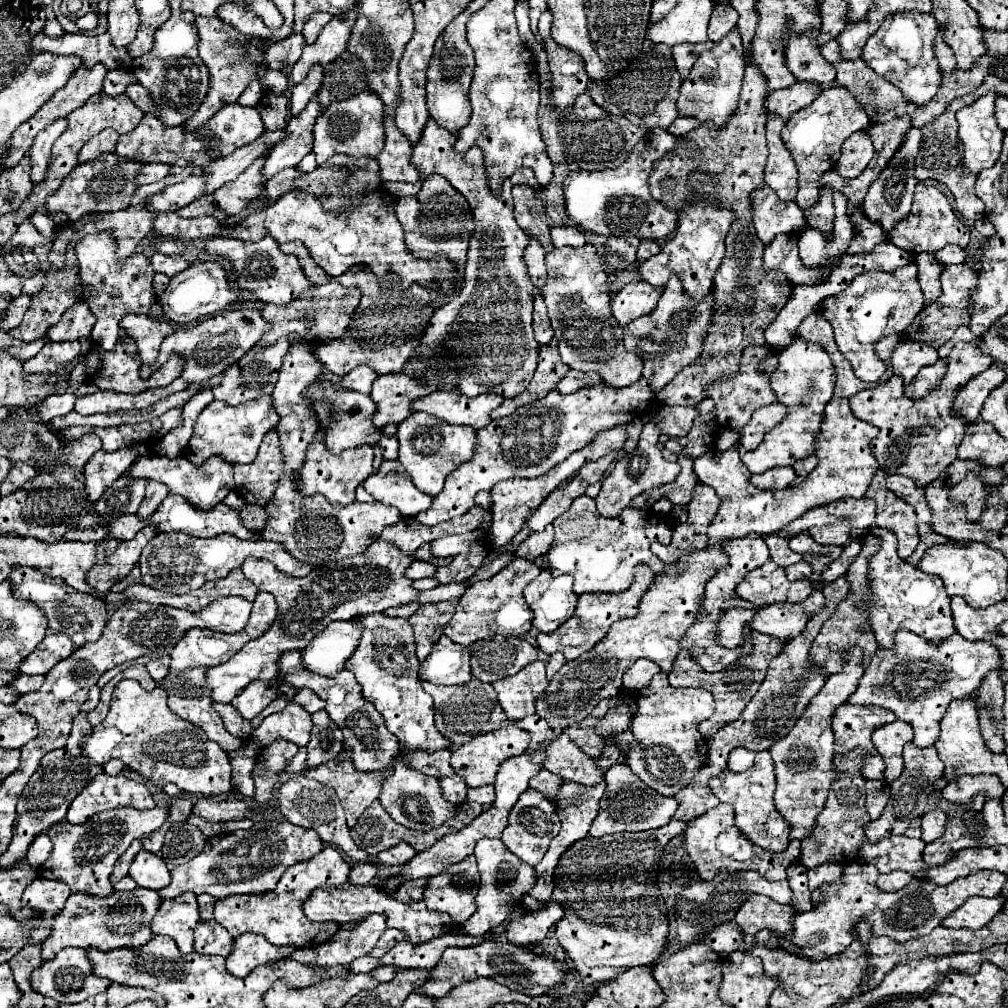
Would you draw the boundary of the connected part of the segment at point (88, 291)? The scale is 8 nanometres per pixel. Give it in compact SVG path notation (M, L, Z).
M100 231L96 235L86 235L74 243L74 253L80 263L80 279L84 287L84 301L96 317L92 329L92 339L100 349L114 349L118 341L118 323L124 315L148 315L154 299L152 263L144 255L130 255L128 259L118 257L118 243L110 231Z

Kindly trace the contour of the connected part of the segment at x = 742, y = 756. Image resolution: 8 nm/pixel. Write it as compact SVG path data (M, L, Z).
M738 747L730 753L730 759L728 759L728 769L734 771L734 773L742 773L746 769L752 767L754 763L754 757L756 757L756 751L748 751L744 747Z

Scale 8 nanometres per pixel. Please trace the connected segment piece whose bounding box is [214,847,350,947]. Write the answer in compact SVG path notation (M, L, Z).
M324 847L318 855L314 855L310 861L302 861L298 865L292 865L286 869L286 873L280 877L276 889L262 895L230 895L224 899L218 899L214 905L214 919L222 923L222 927L232 935L238 937L242 933L260 933L274 945L292 945L292 947L314 947L324 941L328 941L336 931L338 923L326 921L326 923L312 923L302 913L302 905L306 903L306 897L318 885L342 885L346 883L350 873L350 863L334 849Z

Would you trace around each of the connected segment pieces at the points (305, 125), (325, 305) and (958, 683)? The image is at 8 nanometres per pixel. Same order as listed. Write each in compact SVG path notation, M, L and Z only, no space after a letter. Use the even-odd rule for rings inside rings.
M314 97L298 117L290 119L286 127L290 135L286 137L286 141L280 141L266 157L266 163L262 167L262 177L270 179L286 167L296 167L302 161L302 157L312 151L312 127L318 115L320 115L320 105L318 97Z
M332 279L330 283L320 285L318 289L300 293L290 305L284 305L284 307L268 307L266 305L262 309L262 317L270 325L270 331L256 343L256 349L268 347L274 341L278 341L280 337L290 337L292 333L296 333L304 339L318 339L318 337L324 341L338 339L348 329L350 317L352 317L354 309L358 307L358 303L360 303L360 289L358 287L344 289L338 281ZM310 335L314 335L314 337L310 337Z
M896 633L894 649L878 649L874 661L858 681L856 693L848 699L852 705L878 705L896 713L898 719L914 727L916 745L934 745L940 733L940 719L952 699L970 695L982 683L982 677L990 671L1000 671L1002 657L990 641L966 641L954 633L938 647L926 643L914 633Z

